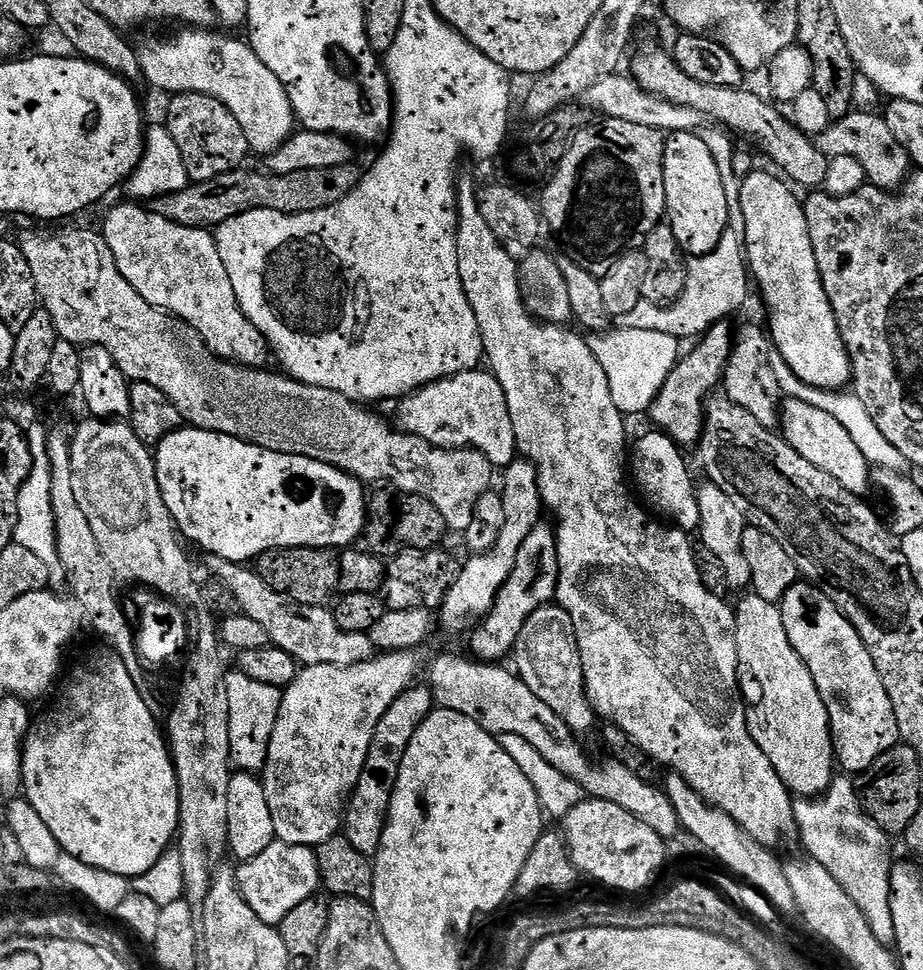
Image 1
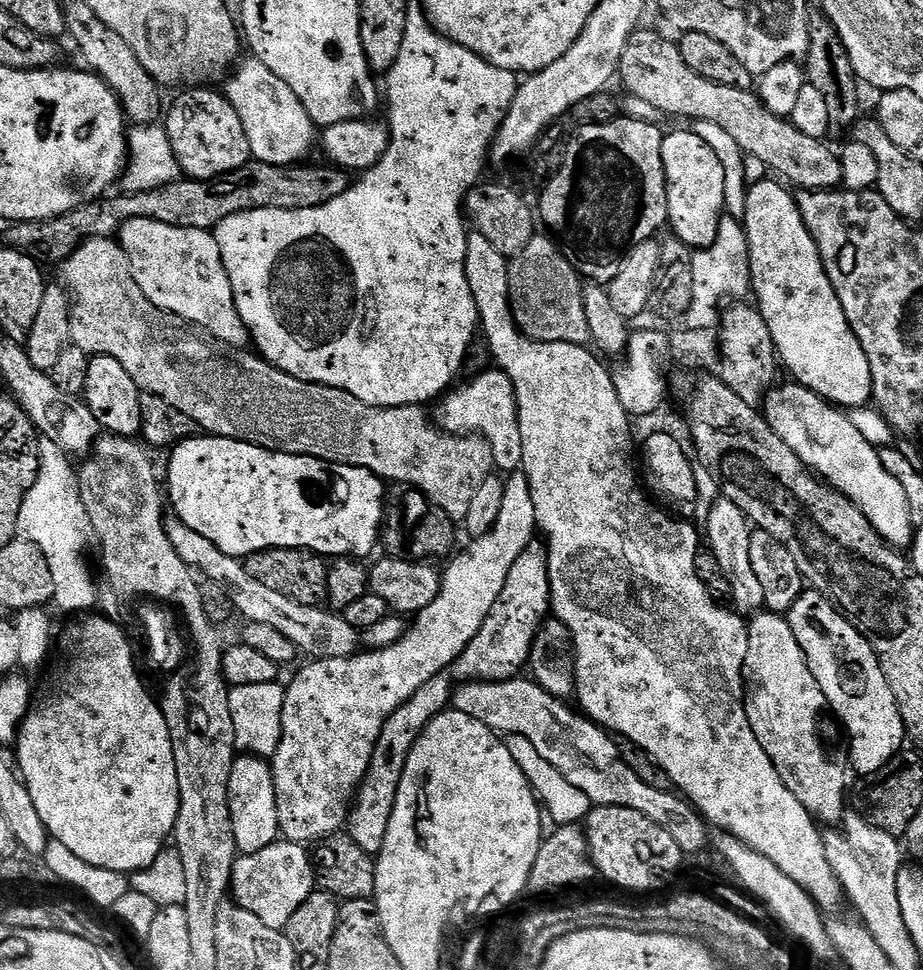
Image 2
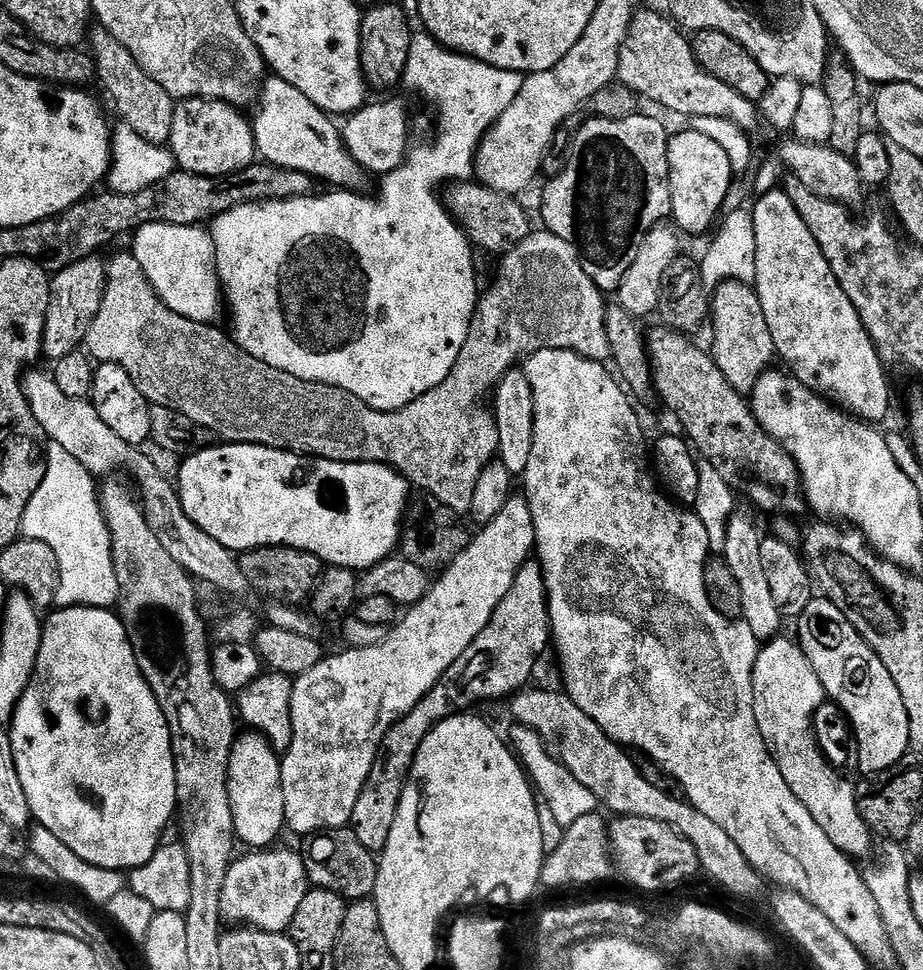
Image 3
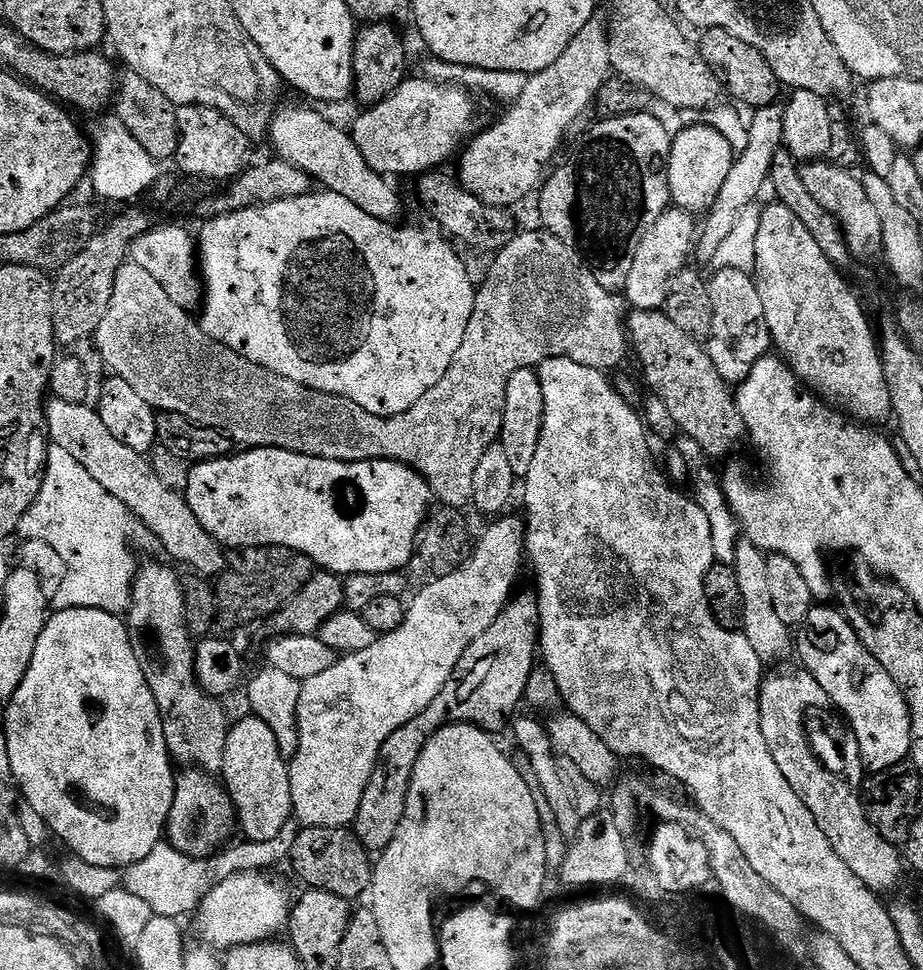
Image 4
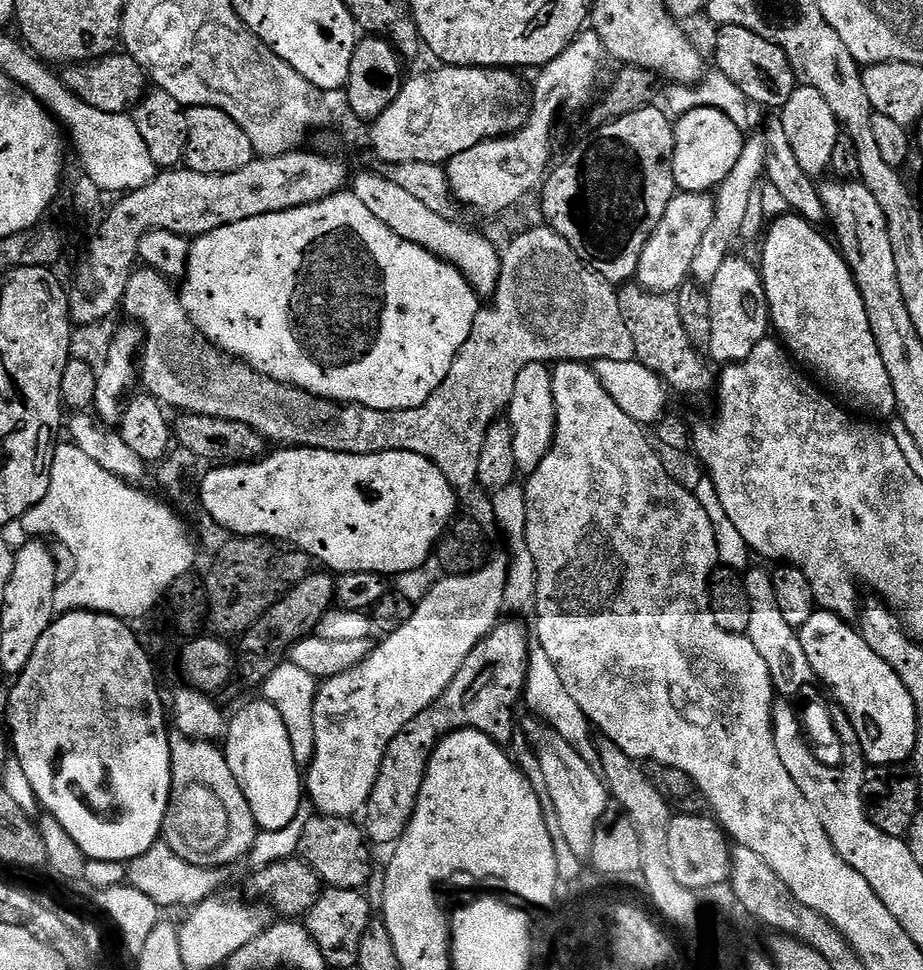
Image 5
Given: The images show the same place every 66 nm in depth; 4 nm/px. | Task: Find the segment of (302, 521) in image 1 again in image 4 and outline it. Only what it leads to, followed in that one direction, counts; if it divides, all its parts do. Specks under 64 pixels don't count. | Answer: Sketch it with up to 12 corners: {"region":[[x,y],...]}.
{"region":[[250,448],[193,463],[225,549],[347,578],[407,569],[434,497],[410,466]]}

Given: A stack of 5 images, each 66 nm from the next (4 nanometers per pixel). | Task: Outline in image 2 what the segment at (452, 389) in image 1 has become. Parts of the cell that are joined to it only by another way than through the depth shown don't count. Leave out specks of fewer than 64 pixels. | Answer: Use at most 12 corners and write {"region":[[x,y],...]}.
{"region":[[493,370],[443,397],[439,427],[488,441],[493,465],[522,465],[514,382]]}

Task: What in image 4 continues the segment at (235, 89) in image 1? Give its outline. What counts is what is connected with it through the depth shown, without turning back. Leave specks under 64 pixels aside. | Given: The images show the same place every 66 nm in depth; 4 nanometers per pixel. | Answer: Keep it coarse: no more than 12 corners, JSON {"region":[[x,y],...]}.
{"region":[[312,108],[272,118],[275,155],[370,218],[399,221],[391,179]]}

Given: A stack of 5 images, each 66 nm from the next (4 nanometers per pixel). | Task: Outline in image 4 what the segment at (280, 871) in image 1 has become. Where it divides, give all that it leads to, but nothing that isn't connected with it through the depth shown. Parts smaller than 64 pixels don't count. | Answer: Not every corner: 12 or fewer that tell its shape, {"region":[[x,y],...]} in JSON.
{"region":[[272,870],[234,873],[194,916],[217,950],[288,927],[294,896]]}

